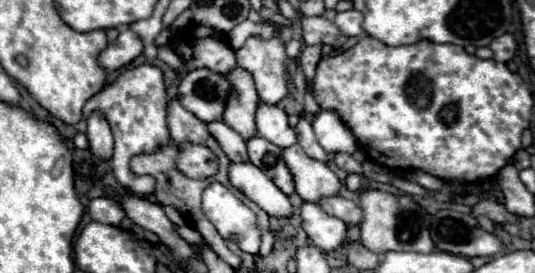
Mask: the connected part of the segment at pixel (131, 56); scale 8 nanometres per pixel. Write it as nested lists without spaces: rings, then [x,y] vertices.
[[[127,28],[127,30],[121,30],[119,38],[115,42],[111,42],[99,54],[99,64],[107,72],[113,72],[113,70],[119,70],[119,68],[127,66],[129,62],[133,62],[141,54],[143,54],[143,40],[141,40],[141,36]]]

